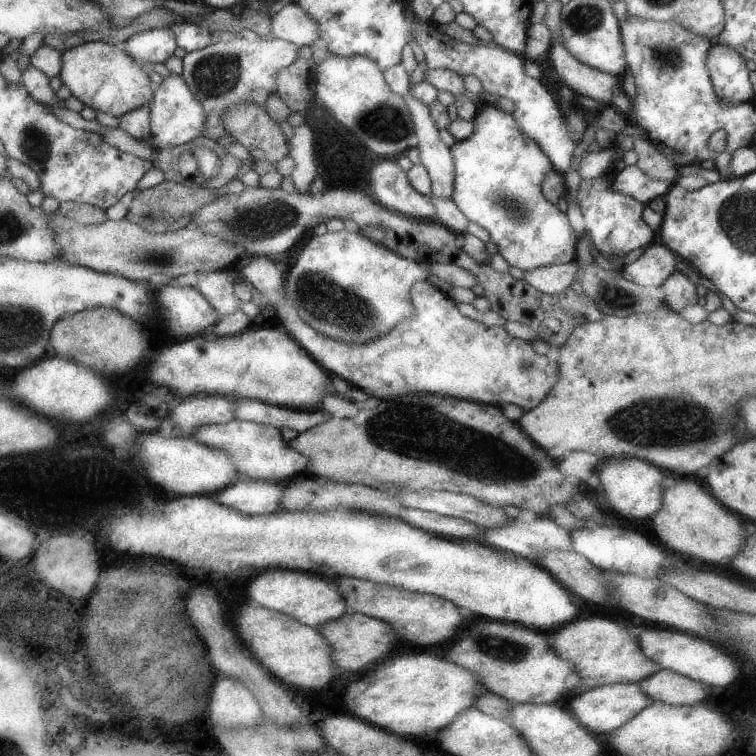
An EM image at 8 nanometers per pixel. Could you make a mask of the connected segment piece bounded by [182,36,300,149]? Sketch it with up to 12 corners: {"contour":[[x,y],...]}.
{"contour":[[285,39],[219,41],[186,53],[184,82],[204,136],[238,142],[224,117],[268,107],[300,48]]}

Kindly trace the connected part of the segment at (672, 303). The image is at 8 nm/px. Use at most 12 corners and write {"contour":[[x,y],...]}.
{"contour":[[673,271],[660,286],[664,304],[679,313],[697,302],[695,285]]}

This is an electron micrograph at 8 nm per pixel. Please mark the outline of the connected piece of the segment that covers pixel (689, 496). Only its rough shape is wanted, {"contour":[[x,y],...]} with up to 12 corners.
{"contour":[[683,478],[651,526],[673,556],[727,566],[741,516]]}

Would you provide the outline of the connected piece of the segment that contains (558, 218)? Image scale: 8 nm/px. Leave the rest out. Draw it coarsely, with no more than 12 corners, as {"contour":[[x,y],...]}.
{"contour":[[481,101],[453,204],[524,273],[575,260],[550,158]]}

